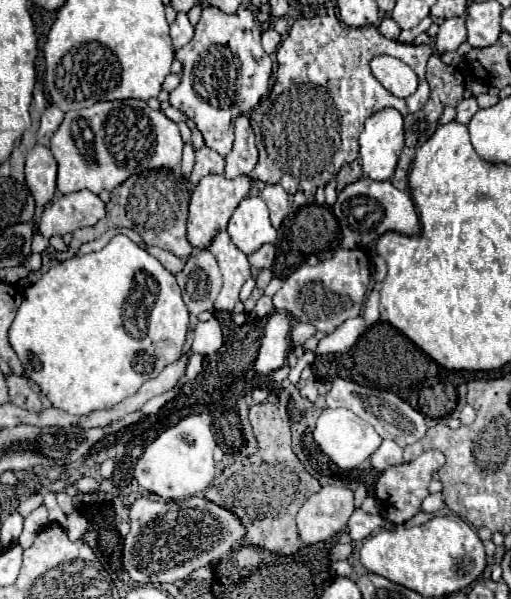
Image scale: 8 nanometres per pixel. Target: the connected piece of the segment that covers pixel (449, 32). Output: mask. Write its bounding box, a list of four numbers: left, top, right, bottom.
[435,16,467,54]

